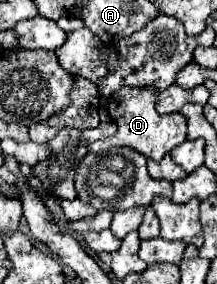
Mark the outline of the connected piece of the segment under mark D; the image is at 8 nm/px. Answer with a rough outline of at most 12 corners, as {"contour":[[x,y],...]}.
{"contour":[[122,87],[106,101],[116,135],[90,153],[130,147],[160,161],[186,141],[182,113],[158,115],[156,95]]}

